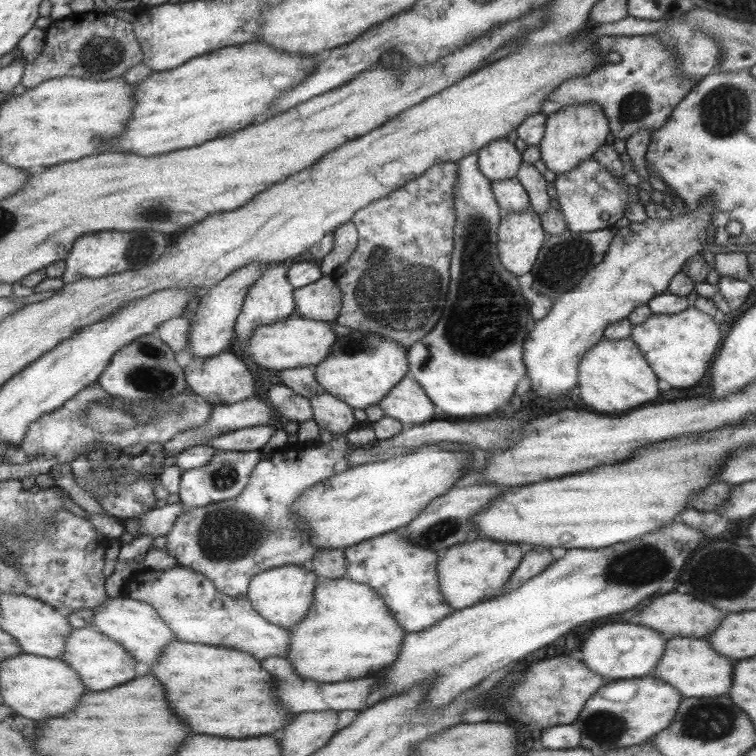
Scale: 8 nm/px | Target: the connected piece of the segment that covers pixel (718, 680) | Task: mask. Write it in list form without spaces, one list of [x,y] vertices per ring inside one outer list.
[[[676,636],[667,638],[666,650],[654,669],[654,676],[672,684],[686,698],[724,696],[728,695],[732,686],[732,668],[735,664],[734,659],[718,654],[706,637]]]

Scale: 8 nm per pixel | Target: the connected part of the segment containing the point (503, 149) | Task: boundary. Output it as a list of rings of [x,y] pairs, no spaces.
[[[507,138],[495,140],[478,152],[480,171],[492,182],[516,176],[523,163],[522,153]]]

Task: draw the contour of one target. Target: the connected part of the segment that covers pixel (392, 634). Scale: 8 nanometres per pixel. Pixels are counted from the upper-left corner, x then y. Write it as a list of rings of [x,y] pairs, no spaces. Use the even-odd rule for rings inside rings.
[[[321,577],[308,618],[292,627],[291,632],[292,654],[288,658],[300,676],[316,682],[354,680],[377,673],[396,663],[410,634],[376,588],[350,577]]]

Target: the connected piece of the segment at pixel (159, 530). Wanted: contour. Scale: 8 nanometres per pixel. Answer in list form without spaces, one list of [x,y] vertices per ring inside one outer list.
[[[182,501],[154,508],[154,510],[146,512],[144,519],[142,517],[140,520],[139,531],[142,535],[152,535],[154,538],[168,535],[184,512],[185,506]]]

